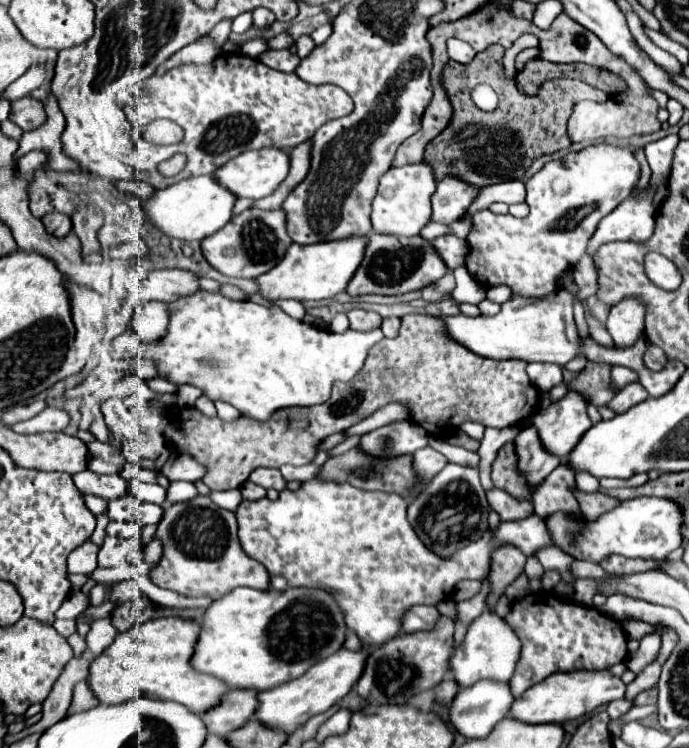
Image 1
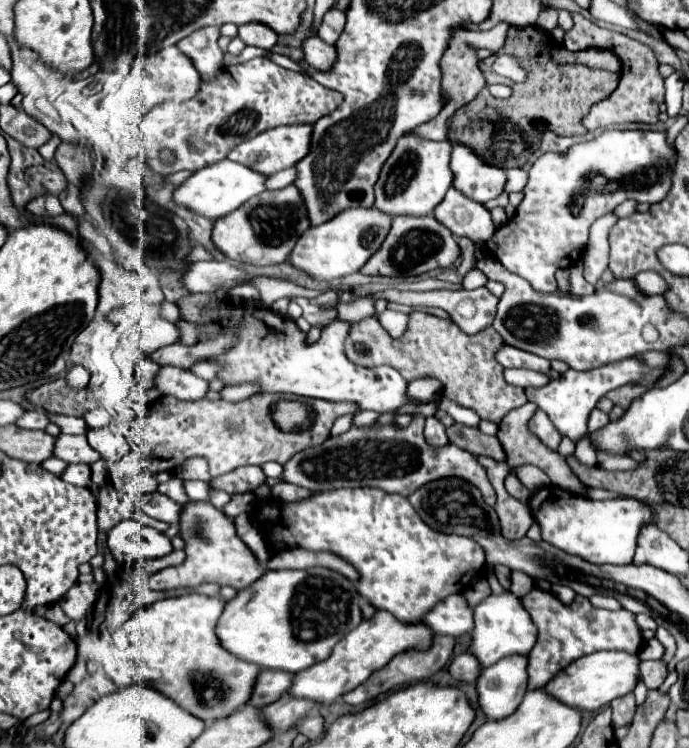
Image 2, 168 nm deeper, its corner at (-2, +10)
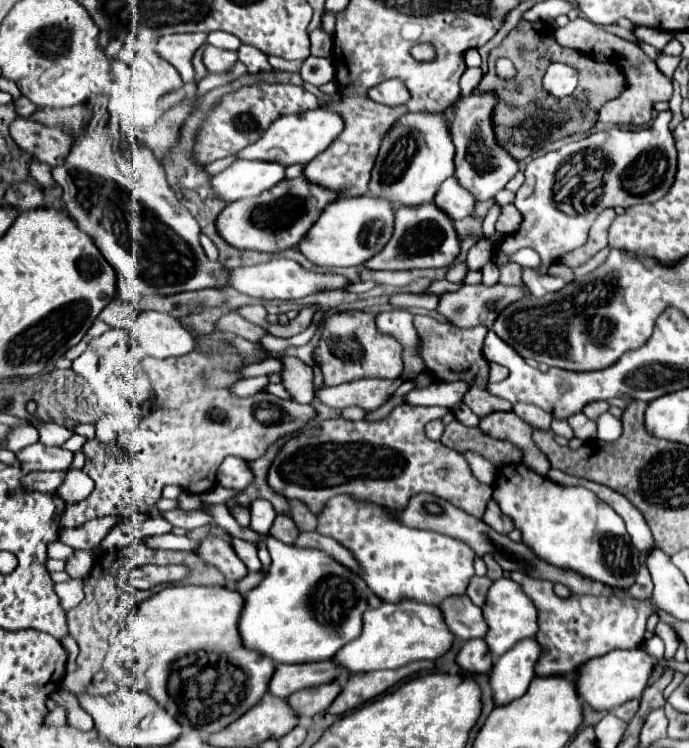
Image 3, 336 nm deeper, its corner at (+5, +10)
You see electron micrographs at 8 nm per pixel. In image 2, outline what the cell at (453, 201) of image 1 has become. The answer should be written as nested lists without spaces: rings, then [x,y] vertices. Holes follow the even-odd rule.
[[[455,145],[451,153],[453,187],[477,203],[495,199],[505,185],[505,171],[485,165],[471,149]]]

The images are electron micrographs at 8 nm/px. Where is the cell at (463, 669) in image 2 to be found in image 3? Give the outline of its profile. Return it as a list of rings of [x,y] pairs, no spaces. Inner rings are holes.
[[[468,639],[464,643],[464,647],[460,649],[456,661],[468,673],[488,673],[492,669],[492,665],[494,665],[494,657],[492,657],[492,653],[488,653],[488,645],[486,645],[484,639]]]

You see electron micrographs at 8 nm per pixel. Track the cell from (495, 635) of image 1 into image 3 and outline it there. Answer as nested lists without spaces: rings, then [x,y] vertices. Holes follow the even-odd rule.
[[[502,577],[502,579],[498,579],[498,581],[492,583],[482,611],[484,611],[486,623],[488,623],[486,643],[488,643],[488,647],[490,647],[490,651],[492,651],[494,657],[500,657],[508,649],[512,649],[520,639],[536,635],[536,629],[538,629],[536,607],[532,605],[530,597],[520,589],[520,585],[516,585],[508,577]]]

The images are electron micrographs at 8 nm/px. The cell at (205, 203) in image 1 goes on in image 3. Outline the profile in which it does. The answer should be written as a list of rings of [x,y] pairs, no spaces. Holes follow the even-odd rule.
[[[234,161],[226,171],[212,177],[214,191],[224,201],[238,201],[244,197],[256,197],[270,189],[286,175],[286,165],[276,161]]]

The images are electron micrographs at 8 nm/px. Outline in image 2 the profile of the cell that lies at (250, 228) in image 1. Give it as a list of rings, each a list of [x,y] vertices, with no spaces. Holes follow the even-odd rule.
[[[289,185],[279,191],[265,191],[251,201],[245,201],[239,209],[221,217],[213,225],[211,239],[215,247],[231,261],[245,263],[245,265],[277,265],[287,259],[295,241],[301,233],[309,227],[307,211],[301,201],[297,187]]]

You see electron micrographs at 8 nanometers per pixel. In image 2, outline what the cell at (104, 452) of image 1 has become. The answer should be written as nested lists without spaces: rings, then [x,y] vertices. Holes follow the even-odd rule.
[[[59,435],[53,453],[67,463],[95,463],[101,459],[101,455],[89,445],[87,435]]]

